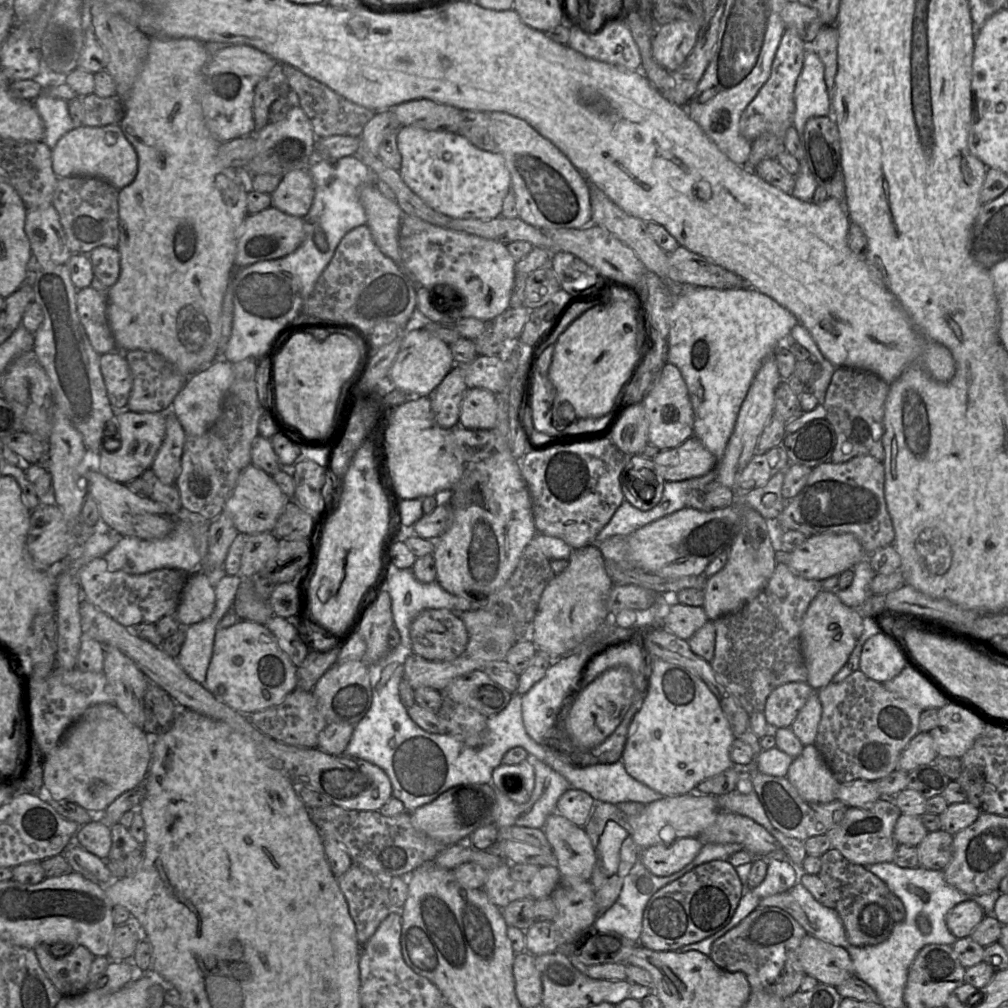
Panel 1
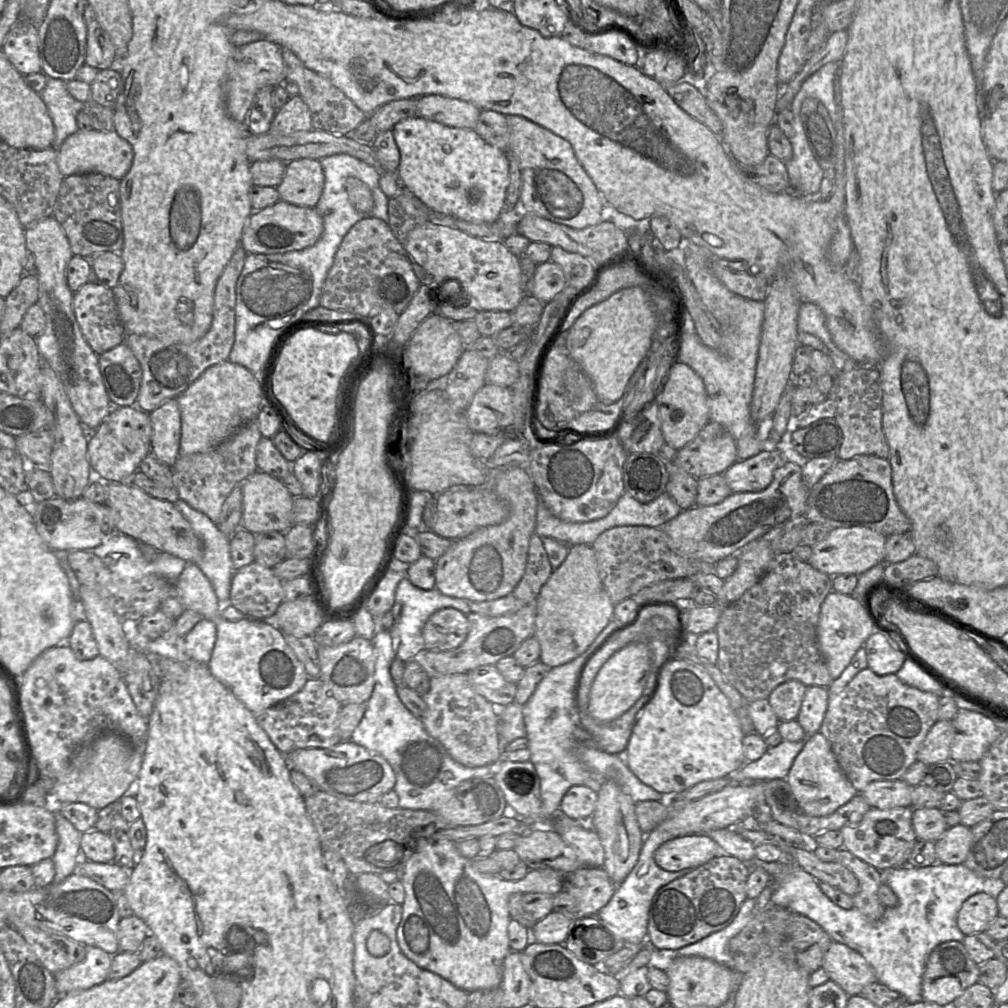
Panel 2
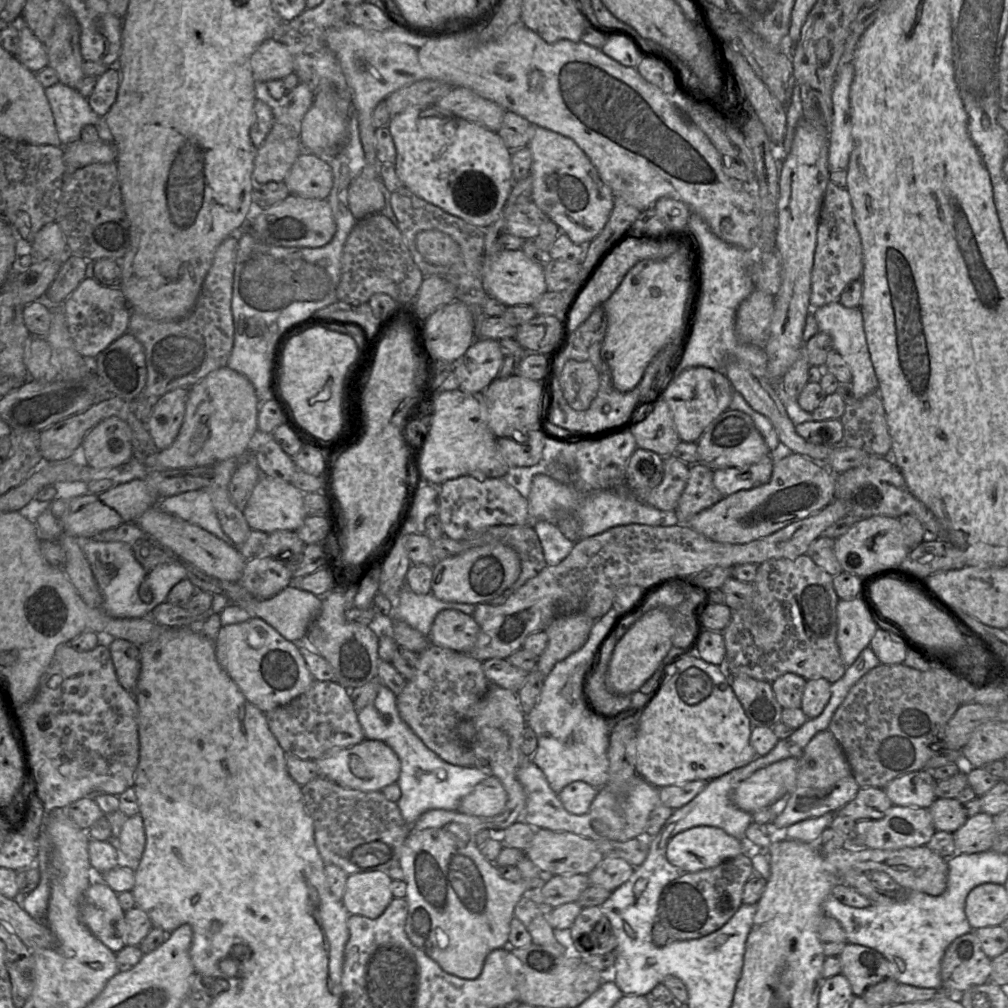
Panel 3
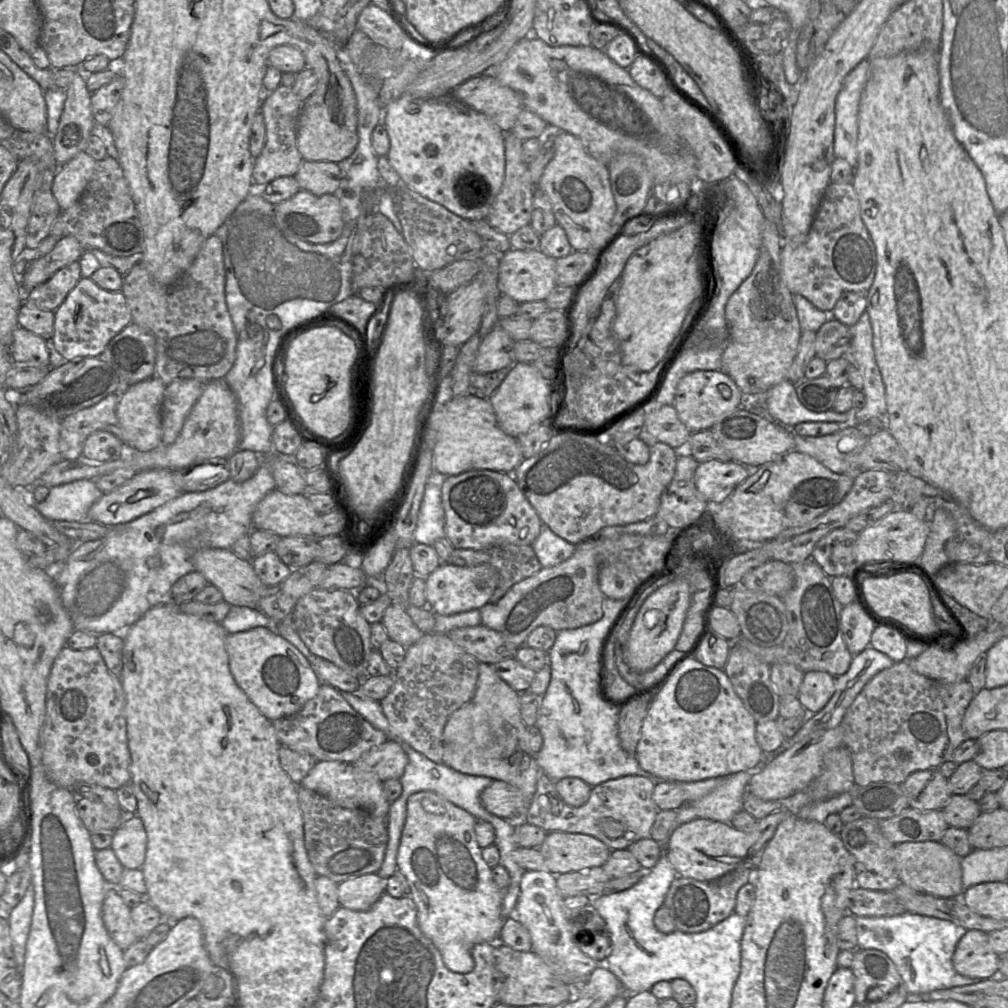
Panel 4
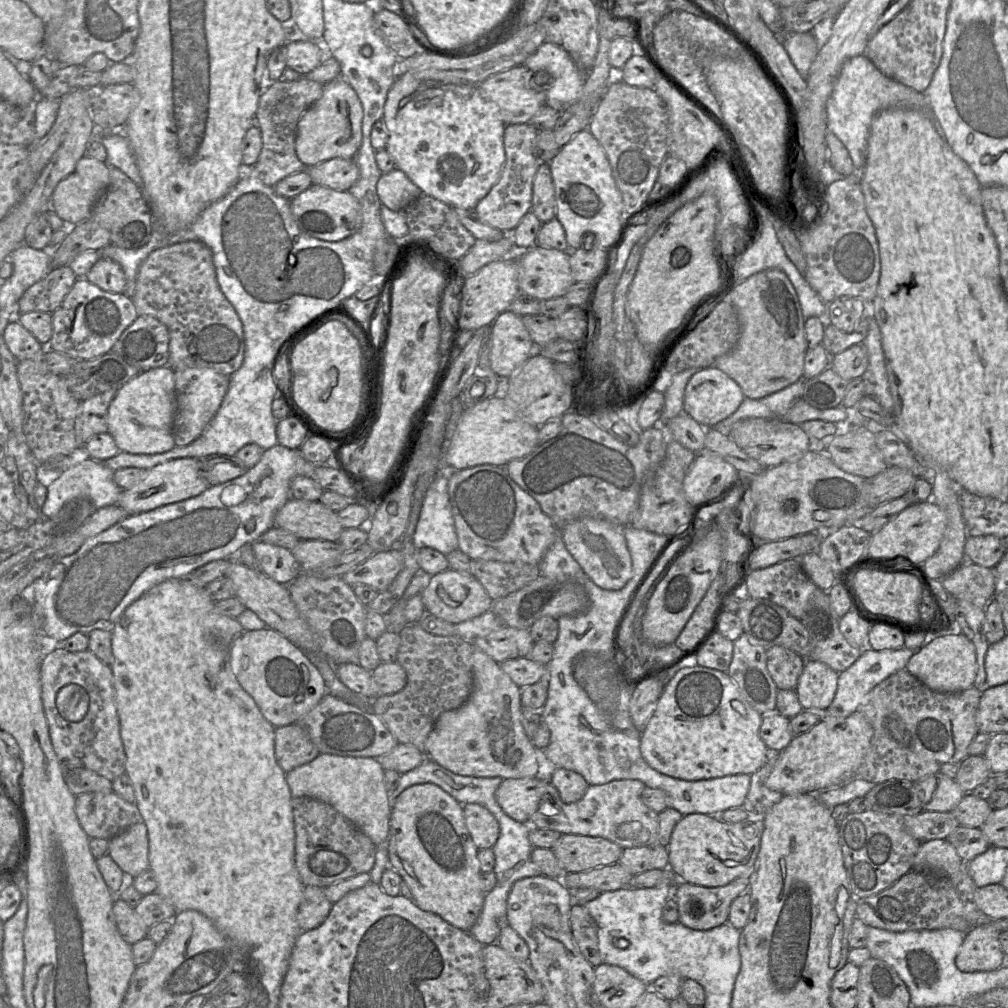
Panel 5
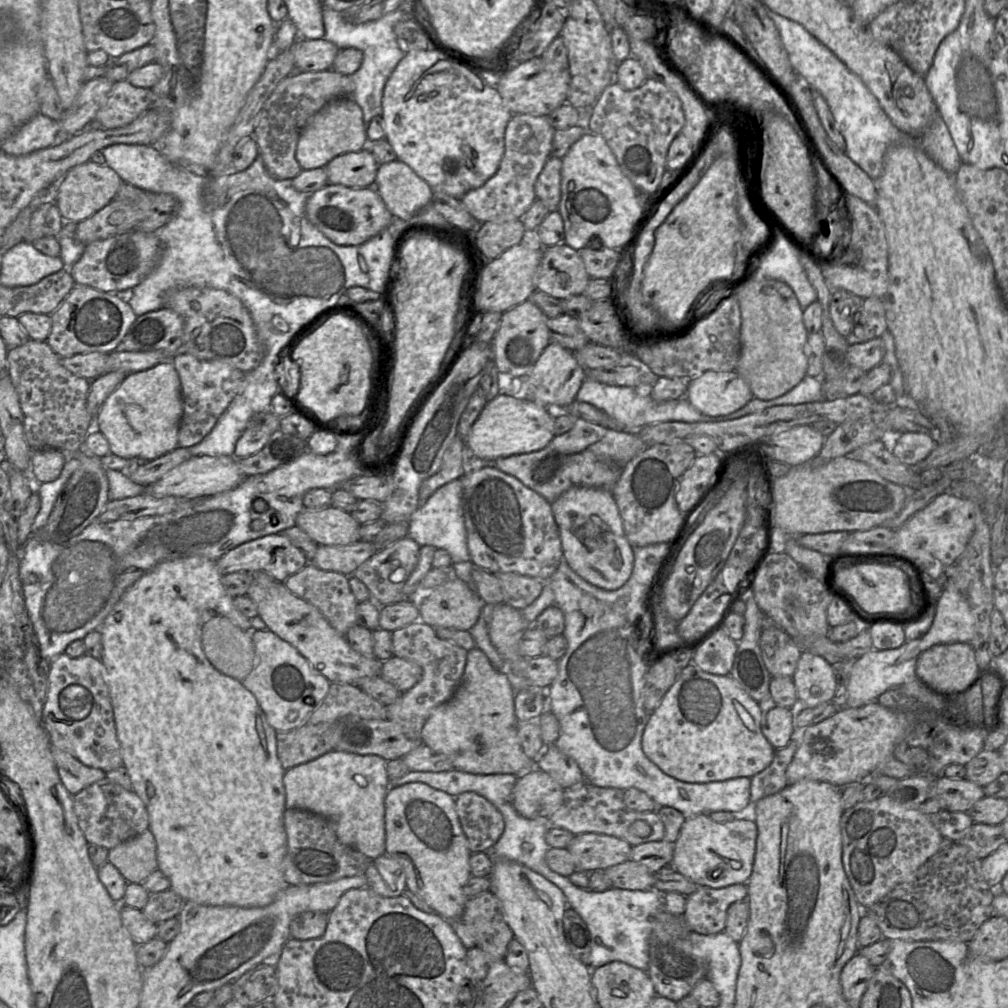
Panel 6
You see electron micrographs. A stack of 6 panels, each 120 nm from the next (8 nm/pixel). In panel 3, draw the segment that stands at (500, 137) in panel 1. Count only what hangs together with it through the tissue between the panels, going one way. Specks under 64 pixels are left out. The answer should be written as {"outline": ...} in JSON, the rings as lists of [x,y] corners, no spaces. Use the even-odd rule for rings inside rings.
{"outline":[[[536,127],[528,146],[533,156],[530,171],[533,176],[532,201],[571,241],[587,245],[603,230],[614,209],[614,194],[611,188],[603,182],[588,156],[572,139],[546,128]]]}

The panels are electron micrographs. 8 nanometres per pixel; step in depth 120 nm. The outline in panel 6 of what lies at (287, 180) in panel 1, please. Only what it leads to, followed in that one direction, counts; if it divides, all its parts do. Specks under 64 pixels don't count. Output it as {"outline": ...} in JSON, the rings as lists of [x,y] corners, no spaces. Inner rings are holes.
{"outline":[[[364,148],[339,155],[324,168],[330,184],[351,188],[374,188],[379,163],[371,150]]]}

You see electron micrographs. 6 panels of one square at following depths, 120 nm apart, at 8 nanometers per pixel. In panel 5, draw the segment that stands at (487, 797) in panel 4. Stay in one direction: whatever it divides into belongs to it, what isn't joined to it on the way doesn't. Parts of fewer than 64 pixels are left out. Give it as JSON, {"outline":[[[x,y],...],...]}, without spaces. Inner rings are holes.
{"outline":[[[537,777],[504,779],[495,793],[495,798],[510,818],[531,824],[531,818],[539,809],[548,783]]]}

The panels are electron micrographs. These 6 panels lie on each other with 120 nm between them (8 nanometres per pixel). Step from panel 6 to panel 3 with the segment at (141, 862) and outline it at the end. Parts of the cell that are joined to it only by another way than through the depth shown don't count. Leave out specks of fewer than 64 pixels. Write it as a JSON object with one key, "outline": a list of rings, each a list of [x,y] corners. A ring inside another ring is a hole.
{"outline":[[[140,814],[128,817],[115,841],[121,856],[140,860],[146,844],[143,819]]]}

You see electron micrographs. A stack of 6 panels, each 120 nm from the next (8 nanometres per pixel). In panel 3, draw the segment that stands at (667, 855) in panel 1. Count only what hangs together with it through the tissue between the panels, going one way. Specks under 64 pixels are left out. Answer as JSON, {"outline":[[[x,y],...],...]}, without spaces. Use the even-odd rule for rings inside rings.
{"outline":[[[697,826],[676,834],[668,843],[667,860],[683,872],[698,872],[745,853],[745,841],[717,827]]]}

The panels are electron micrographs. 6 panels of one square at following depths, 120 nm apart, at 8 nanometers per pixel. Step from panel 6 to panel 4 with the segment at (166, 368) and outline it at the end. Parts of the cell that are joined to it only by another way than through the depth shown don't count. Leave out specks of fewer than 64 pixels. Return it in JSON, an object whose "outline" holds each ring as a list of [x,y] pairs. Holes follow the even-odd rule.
{"outline":[[[153,376],[123,389],[116,415],[128,435],[129,446],[145,452],[163,444],[161,406],[166,387],[159,378]]]}

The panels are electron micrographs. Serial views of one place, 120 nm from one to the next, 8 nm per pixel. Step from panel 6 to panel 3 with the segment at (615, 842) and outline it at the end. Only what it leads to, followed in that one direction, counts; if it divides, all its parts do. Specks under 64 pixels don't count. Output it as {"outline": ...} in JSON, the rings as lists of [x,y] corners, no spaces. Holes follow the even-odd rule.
{"outline":[[[536,829],[524,852],[525,857],[531,860],[542,871],[542,874],[547,876],[565,874],[588,875],[604,859],[596,841],[575,833],[548,829]]]}

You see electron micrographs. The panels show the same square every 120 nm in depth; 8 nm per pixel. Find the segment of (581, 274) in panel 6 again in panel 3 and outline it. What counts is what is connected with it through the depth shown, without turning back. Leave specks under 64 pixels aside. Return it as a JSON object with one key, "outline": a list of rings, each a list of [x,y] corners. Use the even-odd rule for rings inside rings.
{"outline":[[[503,249],[494,259],[486,259],[483,254],[482,282],[487,294],[494,297],[506,306],[532,305],[541,295],[547,291],[544,275],[544,264],[529,259],[524,252],[519,250]]]}

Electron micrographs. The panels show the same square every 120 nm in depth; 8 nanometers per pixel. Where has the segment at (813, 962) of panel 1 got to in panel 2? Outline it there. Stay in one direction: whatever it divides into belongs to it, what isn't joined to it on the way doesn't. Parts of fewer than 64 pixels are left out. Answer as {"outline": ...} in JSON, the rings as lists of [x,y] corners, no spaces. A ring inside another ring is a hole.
{"outline":[[[832,942],[825,952],[821,967],[829,980],[839,985],[848,996],[861,995],[863,989],[876,981],[864,957],[839,942]]]}

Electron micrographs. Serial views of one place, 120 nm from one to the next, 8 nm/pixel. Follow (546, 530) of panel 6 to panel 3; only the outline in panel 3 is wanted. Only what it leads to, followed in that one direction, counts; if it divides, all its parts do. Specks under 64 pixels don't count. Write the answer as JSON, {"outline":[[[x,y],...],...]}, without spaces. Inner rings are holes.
{"outline":[[[465,475],[448,480],[438,487],[438,516],[444,535],[453,540],[465,540],[491,526],[531,523],[528,499],[524,498],[503,477],[479,480]]]}

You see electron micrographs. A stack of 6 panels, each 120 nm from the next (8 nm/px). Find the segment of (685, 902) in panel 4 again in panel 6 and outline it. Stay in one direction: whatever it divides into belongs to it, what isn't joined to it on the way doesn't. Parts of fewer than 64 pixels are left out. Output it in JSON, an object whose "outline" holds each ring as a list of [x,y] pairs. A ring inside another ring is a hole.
{"outline":[[[733,884],[724,888],[699,886],[687,896],[682,916],[686,926],[703,935],[723,932],[728,907],[738,901],[747,901],[747,885]]]}

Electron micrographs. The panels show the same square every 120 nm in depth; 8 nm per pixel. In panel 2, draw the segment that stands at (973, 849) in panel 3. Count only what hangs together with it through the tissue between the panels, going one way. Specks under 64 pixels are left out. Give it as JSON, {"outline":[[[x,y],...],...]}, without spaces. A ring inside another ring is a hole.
{"outline":[[[963,824],[948,827],[935,841],[937,862],[952,865],[963,863],[970,850],[971,842],[971,828]]]}

